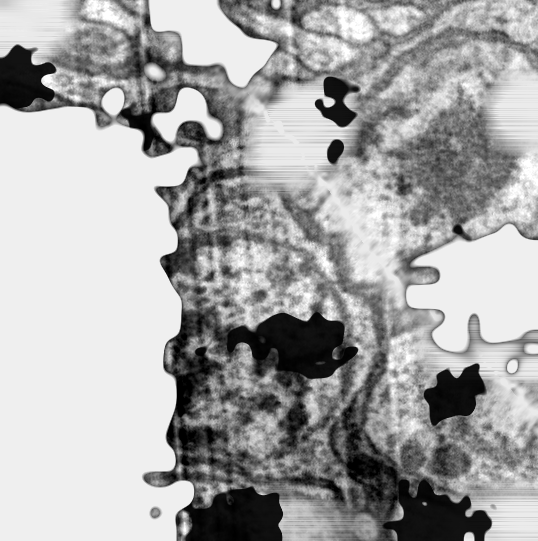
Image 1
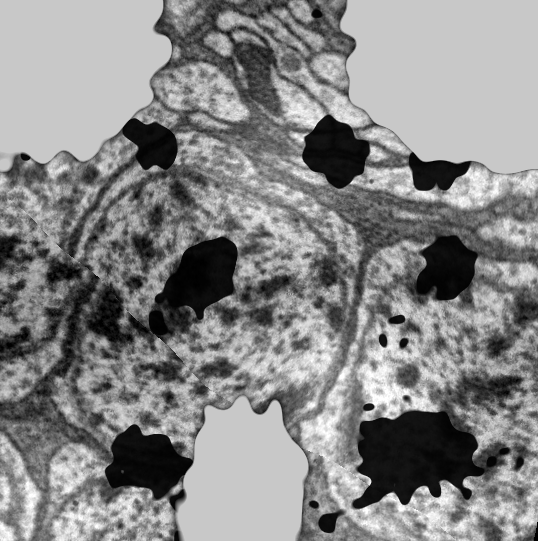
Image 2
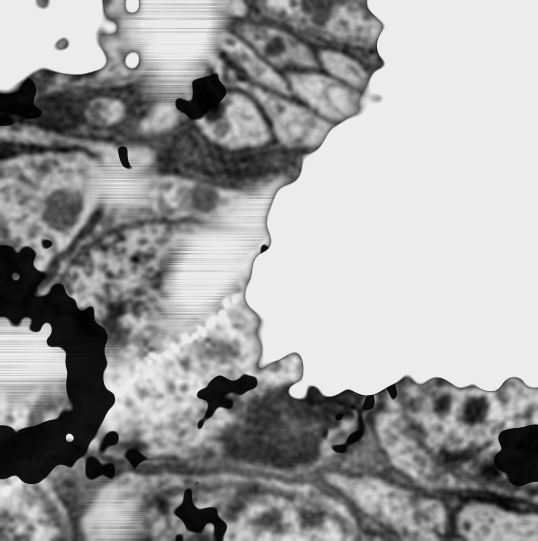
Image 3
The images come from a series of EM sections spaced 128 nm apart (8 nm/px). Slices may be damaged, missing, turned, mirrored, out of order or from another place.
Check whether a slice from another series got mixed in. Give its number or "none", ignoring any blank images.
none

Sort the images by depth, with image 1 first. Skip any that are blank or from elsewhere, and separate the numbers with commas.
1, 2, 3

